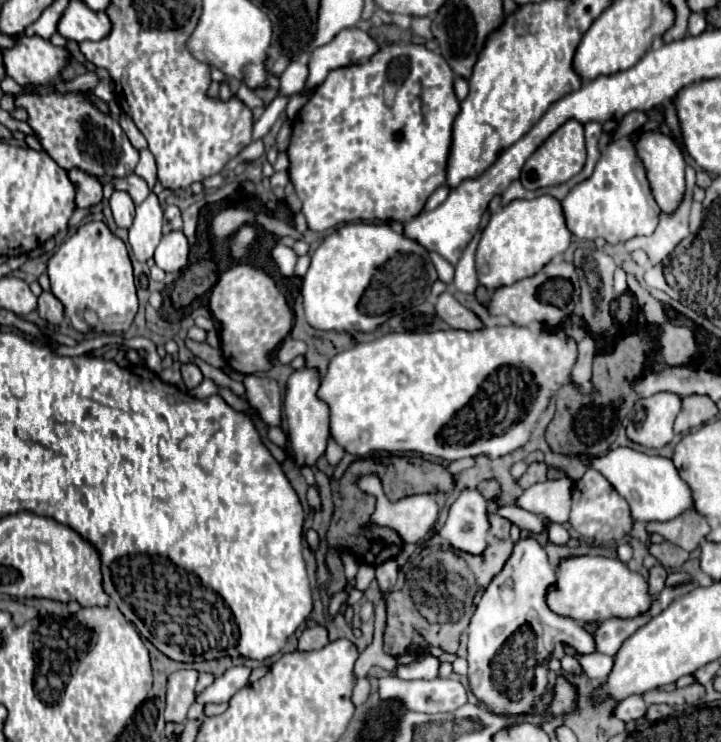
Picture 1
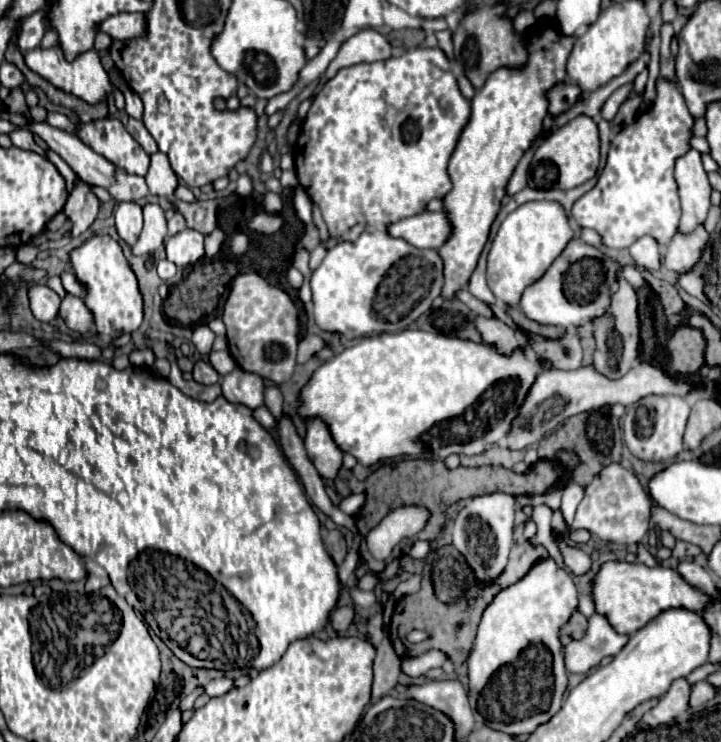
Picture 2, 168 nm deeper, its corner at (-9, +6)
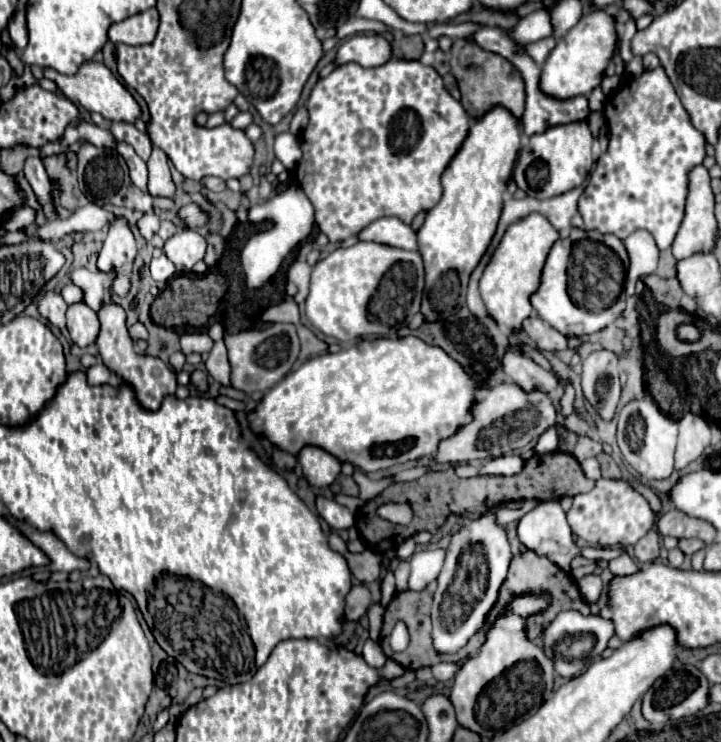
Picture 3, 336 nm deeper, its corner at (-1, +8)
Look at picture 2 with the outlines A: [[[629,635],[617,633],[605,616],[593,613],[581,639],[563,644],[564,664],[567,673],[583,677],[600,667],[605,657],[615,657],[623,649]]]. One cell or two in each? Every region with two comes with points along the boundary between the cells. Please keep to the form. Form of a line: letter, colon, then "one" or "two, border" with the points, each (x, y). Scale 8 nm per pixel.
A: one

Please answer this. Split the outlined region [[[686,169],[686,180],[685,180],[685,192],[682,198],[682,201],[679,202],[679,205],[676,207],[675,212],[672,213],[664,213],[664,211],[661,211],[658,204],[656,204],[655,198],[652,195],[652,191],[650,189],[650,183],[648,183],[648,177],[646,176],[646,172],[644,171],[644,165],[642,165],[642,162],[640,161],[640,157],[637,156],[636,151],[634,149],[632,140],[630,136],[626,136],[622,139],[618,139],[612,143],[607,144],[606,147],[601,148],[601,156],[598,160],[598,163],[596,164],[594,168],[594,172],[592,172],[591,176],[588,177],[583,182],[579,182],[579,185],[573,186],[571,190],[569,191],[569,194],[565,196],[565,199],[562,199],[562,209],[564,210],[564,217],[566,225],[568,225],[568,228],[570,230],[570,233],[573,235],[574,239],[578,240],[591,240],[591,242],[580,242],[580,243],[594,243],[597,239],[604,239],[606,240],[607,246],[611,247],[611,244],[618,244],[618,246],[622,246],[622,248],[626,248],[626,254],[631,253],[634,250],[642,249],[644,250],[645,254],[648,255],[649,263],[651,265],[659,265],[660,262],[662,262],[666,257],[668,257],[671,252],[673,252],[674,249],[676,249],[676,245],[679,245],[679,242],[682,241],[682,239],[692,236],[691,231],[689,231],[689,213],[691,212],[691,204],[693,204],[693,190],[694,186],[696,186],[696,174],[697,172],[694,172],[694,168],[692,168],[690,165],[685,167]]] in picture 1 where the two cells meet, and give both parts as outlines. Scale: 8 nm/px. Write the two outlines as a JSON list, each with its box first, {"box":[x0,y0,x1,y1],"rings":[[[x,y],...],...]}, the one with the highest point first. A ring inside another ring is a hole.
[{"box":[562,136,661,247],"rings":[[[626,136],[622,139],[618,139],[612,143],[607,144],[606,147],[601,148],[601,156],[598,160],[594,168],[594,172],[592,172],[591,176],[588,177],[583,182],[579,182],[579,185],[573,186],[569,191],[569,194],[565,196],[565,199],[562,199],[562,209],[564,210],[564,217],[566,225],[570,230],[570,233],[573,235],[574,239],[578,240],[591,240],[591,242],[580,242],[580,243],[594,243],[597,239],[606,240],[607,246],[611,247],[611,244],[618,244],[620,246],[623,242],[630,240],[633,237],[639,237],[641,235],[650,235],[654,233],[654,229],[659,221],[659,214],[661,212],[660,207],[656,204],[655,198],[652,195],[652,191],[650,189],[650,183],[648,183],[648,177],[646,176],[646,172],[644,171],[644,165],[640,161],[640,157],[637,156],[636,151],[634,149],[632,140],[630,136]]]},{"box":[621,165,697,265],"rings":[[[690,165],[685,167],[685,169],[686,189],[682,201],[679,202],[675,212],[664,213],[664,211],[661,211],[654,233],[633,237],[623,242],[621,246],[626,248],[626,254],[642,249],[648,255],[651,265],[659,265],[676,249],[676,245],[679,245],[682,239],[692,236],[691,231],[689,231],[689,213],[691,212],[691,204],[693,204],[692,192],[694,186],[697,185],[697,172],[694,172],[694,168]]]}]

